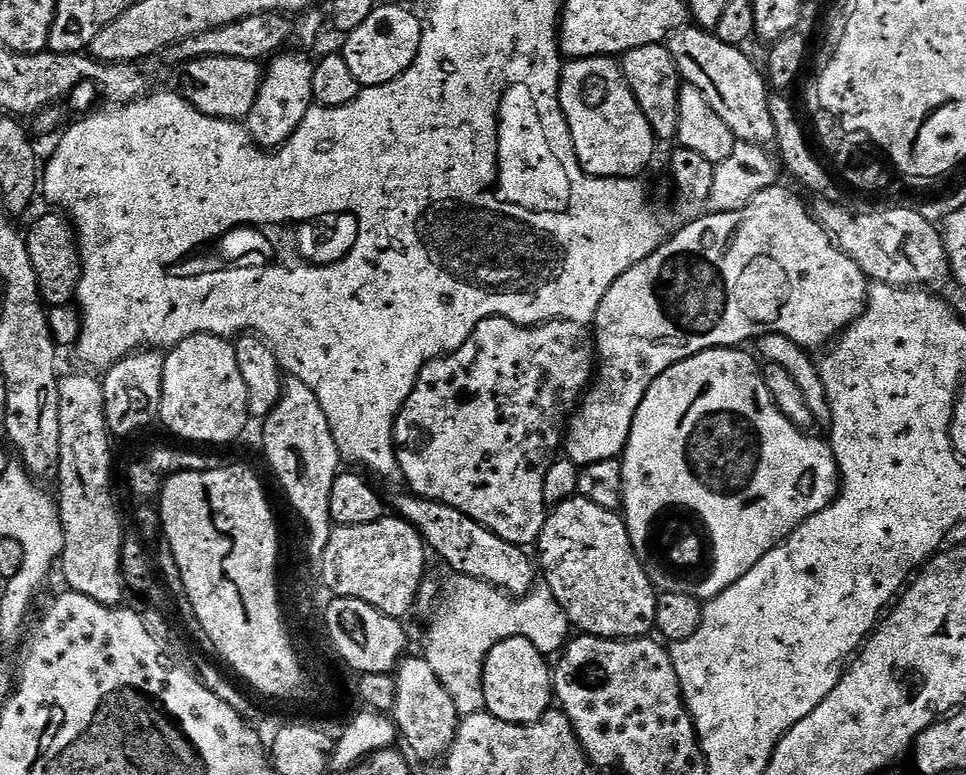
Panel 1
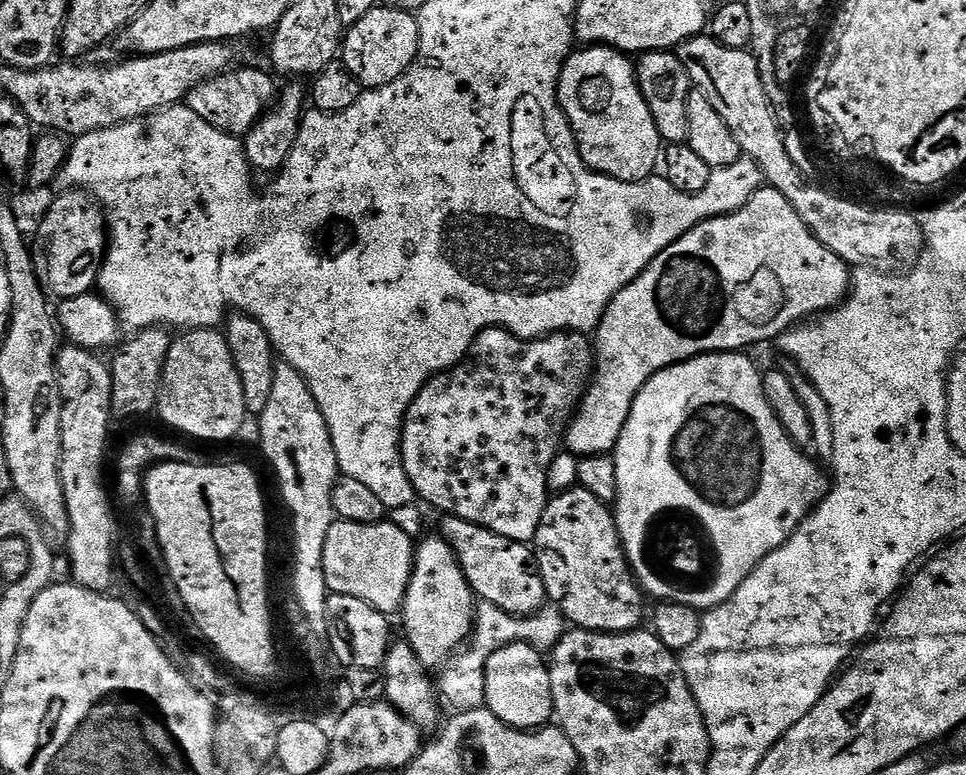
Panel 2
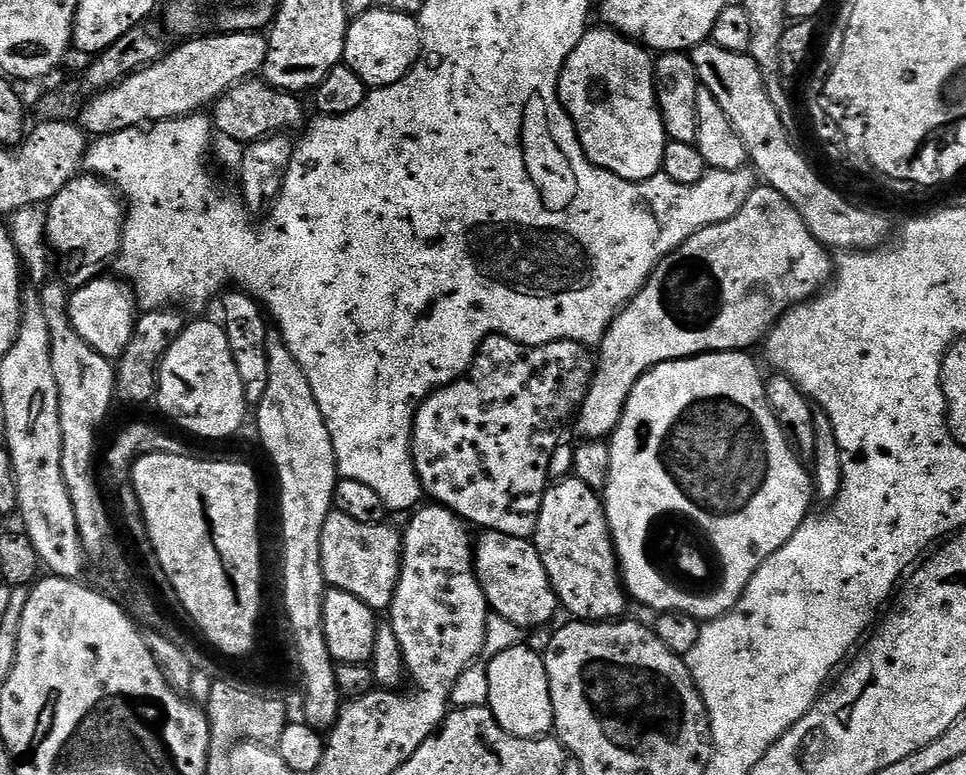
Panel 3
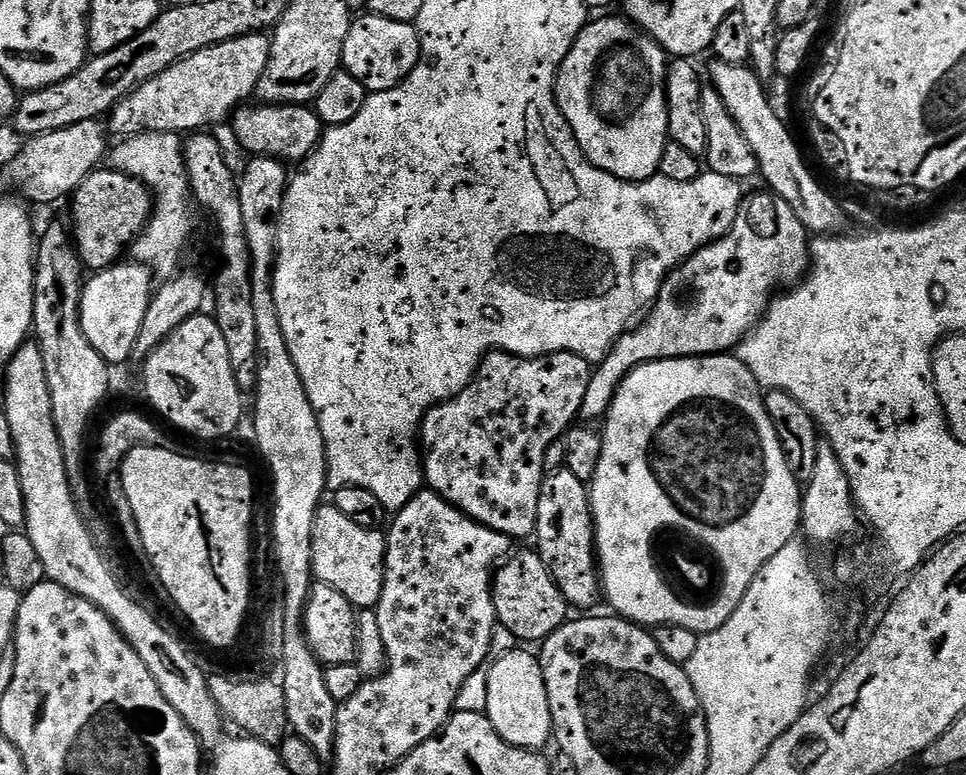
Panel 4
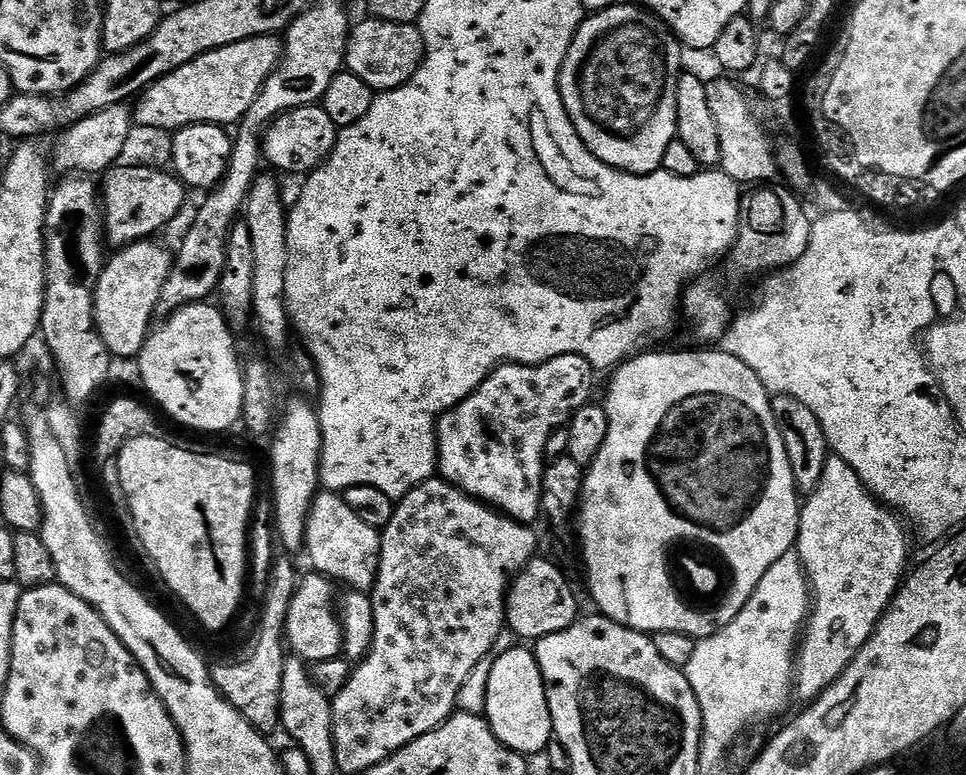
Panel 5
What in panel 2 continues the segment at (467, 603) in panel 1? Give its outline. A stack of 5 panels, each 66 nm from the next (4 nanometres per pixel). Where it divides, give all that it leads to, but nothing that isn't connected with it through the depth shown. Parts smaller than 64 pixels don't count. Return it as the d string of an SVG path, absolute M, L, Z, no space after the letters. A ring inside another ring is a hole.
M493 604L477 607L470 647L461 651L455 658L449 659L448 663L439 669L438 692L443 703L447 707L449 704L456 712L469 712L485 707L484 671L486 662L494 653L505 648L507 644L531 644L540 650L551 650L564 637L565 631L564 615L555 606L545 606L532 616L522 617L506 614L506 610L498 610L498 606Z

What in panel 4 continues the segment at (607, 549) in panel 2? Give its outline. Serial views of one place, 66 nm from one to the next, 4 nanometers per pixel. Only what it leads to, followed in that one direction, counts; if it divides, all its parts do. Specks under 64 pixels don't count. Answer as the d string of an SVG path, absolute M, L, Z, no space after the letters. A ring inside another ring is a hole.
M566 470L549 472L542 482L542 494L538 494L538 522L534 533L535 547L538 549L542 562L550 570L554 582L560 587L560 593L568 600L573 609L592 610L596 599L602 596L602 581L598 571L596 555L596 523L592 521L592 498L590 488L585 481L574 478Z

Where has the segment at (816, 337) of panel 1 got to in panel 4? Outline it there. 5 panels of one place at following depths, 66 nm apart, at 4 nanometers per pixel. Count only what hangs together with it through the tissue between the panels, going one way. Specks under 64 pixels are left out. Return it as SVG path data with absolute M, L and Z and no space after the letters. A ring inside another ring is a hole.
M771 191L756 192L735 209L728 233L699 248L689 260L669 272L660 288L656 303L633 327L618 338L603 364L595 365L580 416L596 422L607 417L616 391L626 377L649 360L679 360L681 356L715 356L735 349L745 336L764 319L769 304L781 290L791 289L804 279L810 267L810 236L798 214L781 196Z

